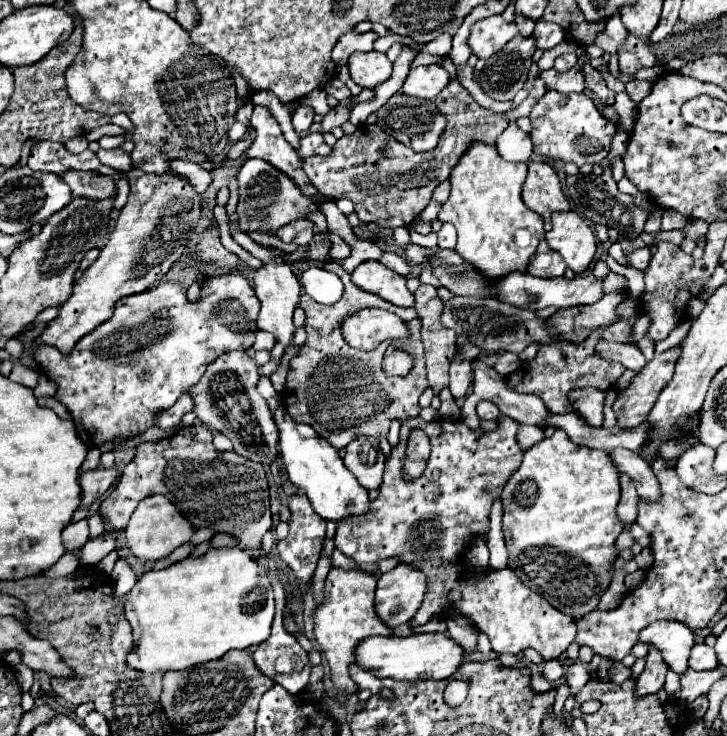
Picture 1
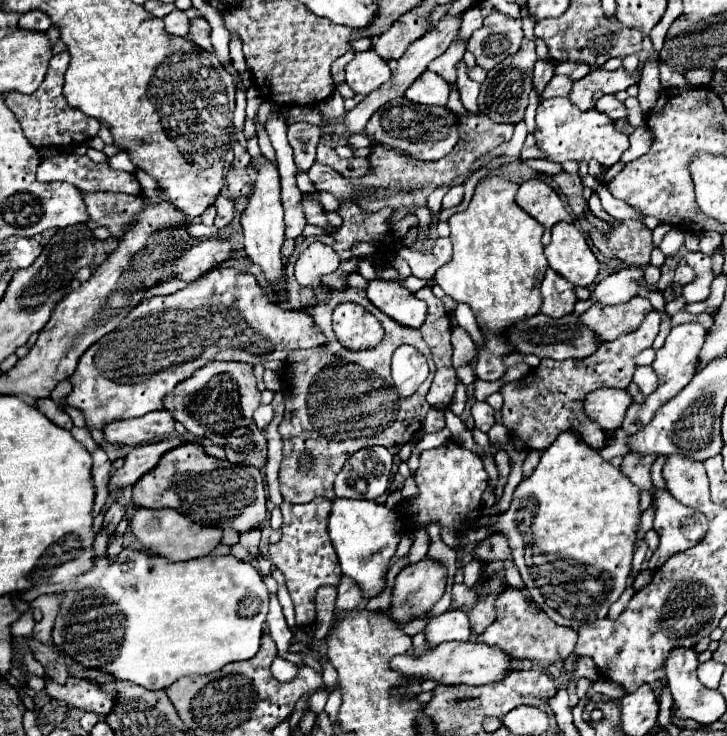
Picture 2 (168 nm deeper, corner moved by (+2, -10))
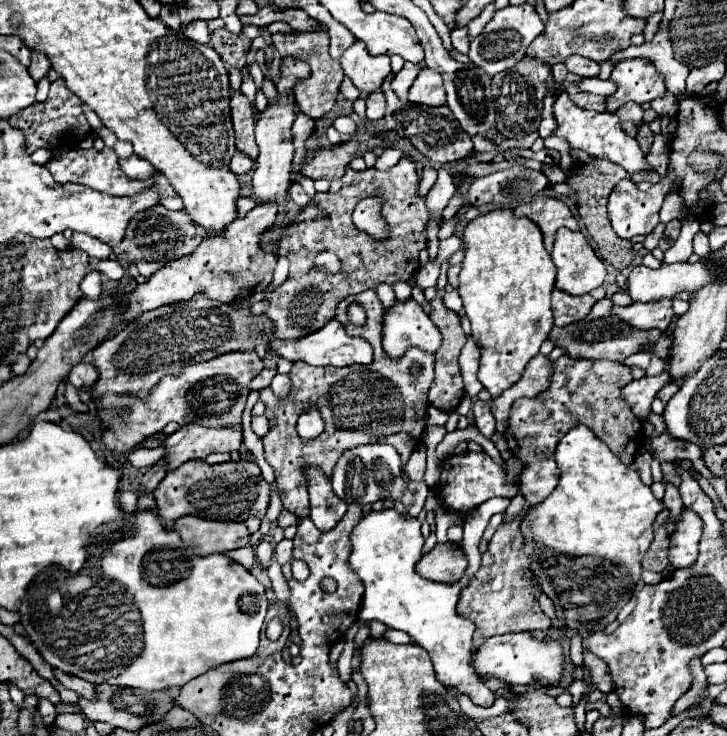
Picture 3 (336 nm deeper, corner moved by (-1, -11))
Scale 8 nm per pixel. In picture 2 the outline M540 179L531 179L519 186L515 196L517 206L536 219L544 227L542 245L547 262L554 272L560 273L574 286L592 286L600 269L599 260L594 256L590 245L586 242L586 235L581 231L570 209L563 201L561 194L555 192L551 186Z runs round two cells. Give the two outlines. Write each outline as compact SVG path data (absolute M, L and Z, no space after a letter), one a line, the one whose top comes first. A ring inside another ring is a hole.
M531 179L519 186L515 196L517 206L536 219L544 227L542 245L546 247L551 241L551 229L558 222L575 222L570 209L561 194L540 179Z
M558 222L551 229L551 241L544 247L547 262L574 286L592 286L600 269L586 235L576 222Z

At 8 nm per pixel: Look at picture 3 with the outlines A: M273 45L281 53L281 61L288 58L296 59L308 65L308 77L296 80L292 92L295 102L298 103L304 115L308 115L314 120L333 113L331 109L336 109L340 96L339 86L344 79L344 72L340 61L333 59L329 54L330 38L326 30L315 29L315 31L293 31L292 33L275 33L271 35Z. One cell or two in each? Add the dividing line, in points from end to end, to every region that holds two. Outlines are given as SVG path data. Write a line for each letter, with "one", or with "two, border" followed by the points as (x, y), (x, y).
A: one

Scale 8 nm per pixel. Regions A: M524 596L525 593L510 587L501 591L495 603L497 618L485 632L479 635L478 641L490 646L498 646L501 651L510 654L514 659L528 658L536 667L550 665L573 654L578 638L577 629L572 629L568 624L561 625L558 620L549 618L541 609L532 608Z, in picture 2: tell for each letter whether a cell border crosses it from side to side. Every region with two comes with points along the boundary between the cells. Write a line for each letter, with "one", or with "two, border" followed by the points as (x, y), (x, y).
A: one

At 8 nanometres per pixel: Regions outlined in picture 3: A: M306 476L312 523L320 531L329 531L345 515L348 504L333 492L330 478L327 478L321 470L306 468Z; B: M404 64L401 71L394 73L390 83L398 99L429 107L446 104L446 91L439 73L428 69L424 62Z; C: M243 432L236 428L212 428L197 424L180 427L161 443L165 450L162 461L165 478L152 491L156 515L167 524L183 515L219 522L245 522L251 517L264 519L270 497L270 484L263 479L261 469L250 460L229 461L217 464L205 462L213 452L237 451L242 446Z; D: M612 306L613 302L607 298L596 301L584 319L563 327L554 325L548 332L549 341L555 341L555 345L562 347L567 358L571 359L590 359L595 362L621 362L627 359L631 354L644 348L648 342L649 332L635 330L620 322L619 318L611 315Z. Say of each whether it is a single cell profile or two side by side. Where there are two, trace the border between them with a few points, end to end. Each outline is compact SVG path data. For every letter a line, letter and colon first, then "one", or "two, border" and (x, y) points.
A: one
B: two, border (424, 66), (408, 88), (408, 99)
C: two, border (203, 460), (192, 458), (166, 472)
D: one

